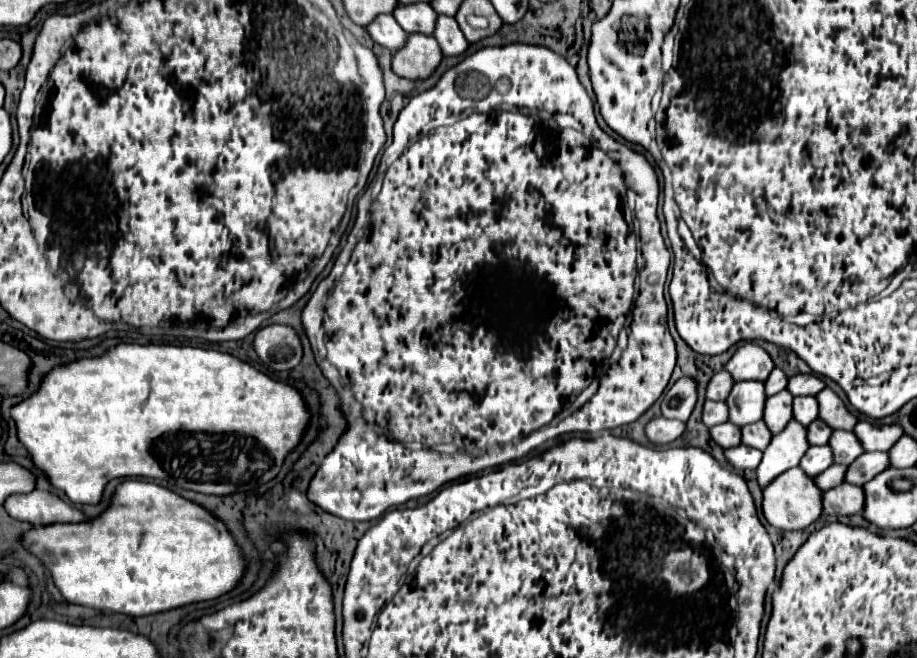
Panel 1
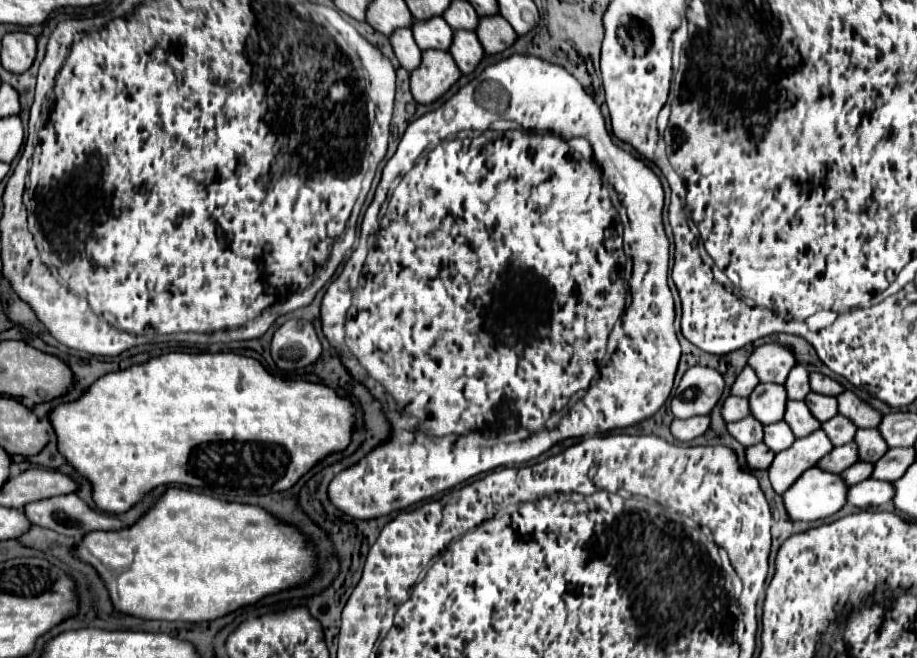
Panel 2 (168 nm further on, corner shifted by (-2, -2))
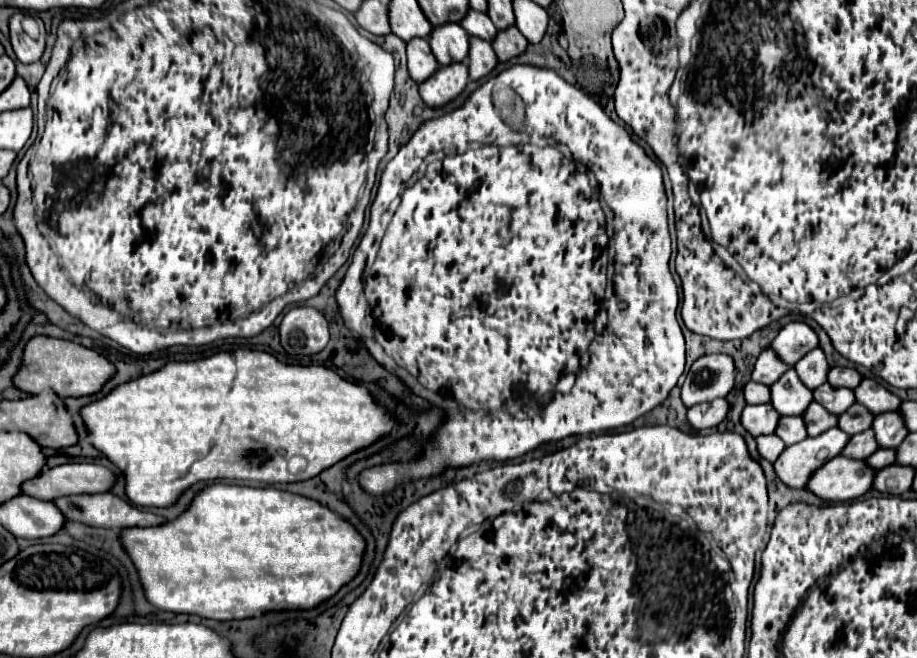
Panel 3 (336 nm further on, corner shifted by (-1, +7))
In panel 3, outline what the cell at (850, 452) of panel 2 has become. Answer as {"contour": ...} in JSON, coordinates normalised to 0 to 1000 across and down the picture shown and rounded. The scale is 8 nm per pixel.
{"contour":[[[947,652],[947,655],[940,655],[936,661],[929,661],[927,670],[923,673],[923,679],[918,682],[918,691],[927,695],[927,698],[944,698],[955,682],[957,682],[957,676],[955,676],[953,658]]]}

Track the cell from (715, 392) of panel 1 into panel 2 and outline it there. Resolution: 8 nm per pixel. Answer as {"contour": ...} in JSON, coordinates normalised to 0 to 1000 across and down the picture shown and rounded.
{"contour":[[[812,556],[812,562],[804,571],[799,590],[797,590],[797,599],[802,602],[817,602],[819,593],[828,584],[828,574],[823,568],[823,562],[819,556]]]}

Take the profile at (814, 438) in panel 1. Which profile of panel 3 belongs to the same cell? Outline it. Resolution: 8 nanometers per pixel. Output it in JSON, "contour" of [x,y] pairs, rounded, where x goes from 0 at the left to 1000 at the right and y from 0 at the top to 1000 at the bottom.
{"contour":[[[931,612],[925,625],[914,631],[914,649],[925,661],[933,661],[933,658],[949,652],[951,637],[953,637],[953,631],[947,622],[942,622],[942,616]]]}

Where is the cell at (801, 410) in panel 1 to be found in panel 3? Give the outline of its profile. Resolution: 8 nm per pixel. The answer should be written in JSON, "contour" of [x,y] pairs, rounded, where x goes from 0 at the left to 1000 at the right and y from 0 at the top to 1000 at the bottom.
{"contour":[[[903,582],[890,588],[885,597],[888,597],[888,606],[890,606],[901,625],[905,625],[905,628],[909,628],[909,631],[920,628],[920,625],[933,609],[929,591],[923,591],[923,588],[909,591],[909,588],[905,588]]]}

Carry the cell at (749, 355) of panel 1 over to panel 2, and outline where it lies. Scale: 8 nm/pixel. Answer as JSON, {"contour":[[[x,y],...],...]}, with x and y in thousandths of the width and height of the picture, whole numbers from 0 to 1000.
{"contour":[[[850,520],[828,526],[817,544],[817,556],[823,559],[830,581],[845,581],[845,584],[854,584],[856,574],[860,571],[860,562],[867,553],[869,550],[865,532]]]}

